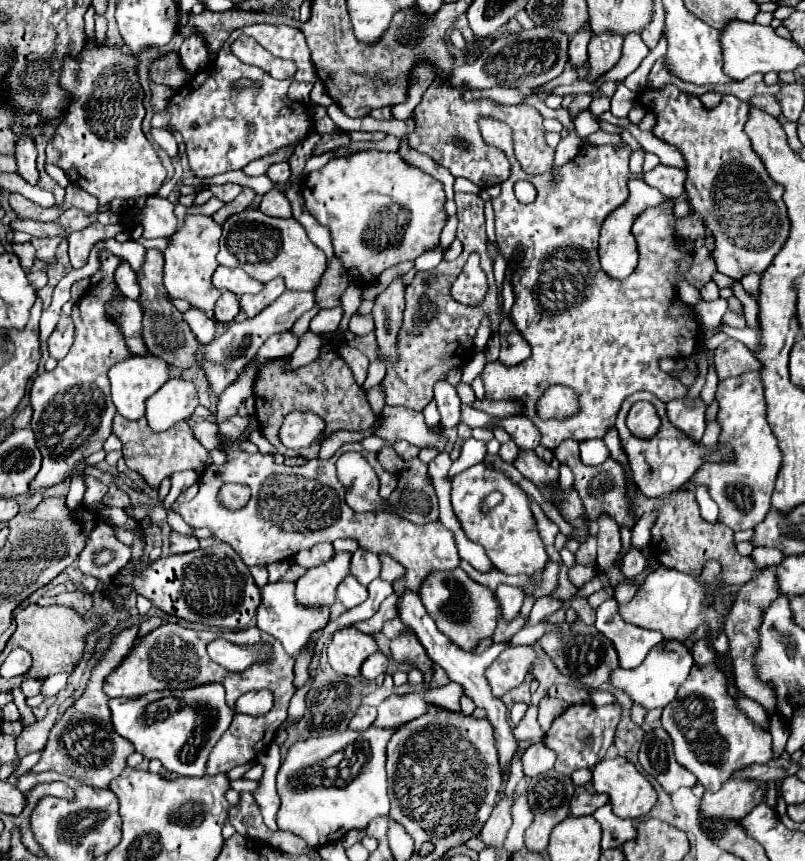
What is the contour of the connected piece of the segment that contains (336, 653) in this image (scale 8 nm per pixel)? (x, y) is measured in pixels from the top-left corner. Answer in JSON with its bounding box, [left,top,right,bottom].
[328,627,378,675]

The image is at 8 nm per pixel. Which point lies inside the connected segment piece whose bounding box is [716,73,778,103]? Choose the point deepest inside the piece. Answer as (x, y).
(752, 85)

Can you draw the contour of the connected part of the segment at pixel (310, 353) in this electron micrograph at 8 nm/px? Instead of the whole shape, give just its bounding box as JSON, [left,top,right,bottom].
[292,331,324,367]

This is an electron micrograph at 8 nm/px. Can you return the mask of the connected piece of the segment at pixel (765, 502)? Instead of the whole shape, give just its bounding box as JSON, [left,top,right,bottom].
[692,371,782,531]

